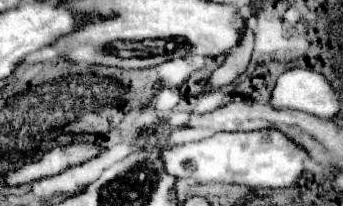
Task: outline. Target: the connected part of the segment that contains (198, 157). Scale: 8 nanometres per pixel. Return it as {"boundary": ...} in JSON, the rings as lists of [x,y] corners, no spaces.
{"boundary":[[[265,128],[253,132],[219,132],[199,142],[177,144],[165,148],[161,158],[169,174],[177,178],[193,178],[199,184],[237,182],[259,188],[289,188],[303,176],[309,154],[299,142],[285,136],[281,130]]]}

